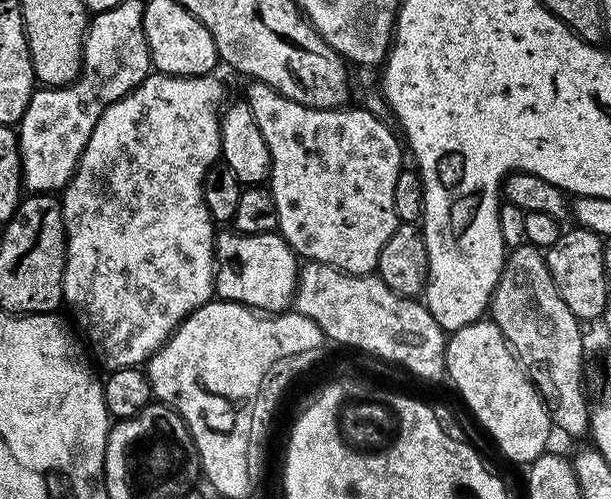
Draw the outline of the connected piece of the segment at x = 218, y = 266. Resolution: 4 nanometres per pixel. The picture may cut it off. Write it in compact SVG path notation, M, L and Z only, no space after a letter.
M217 233L214 294L225 302L241 302L257 312L284 312L293 305L298 277L298 256L279 233Z

